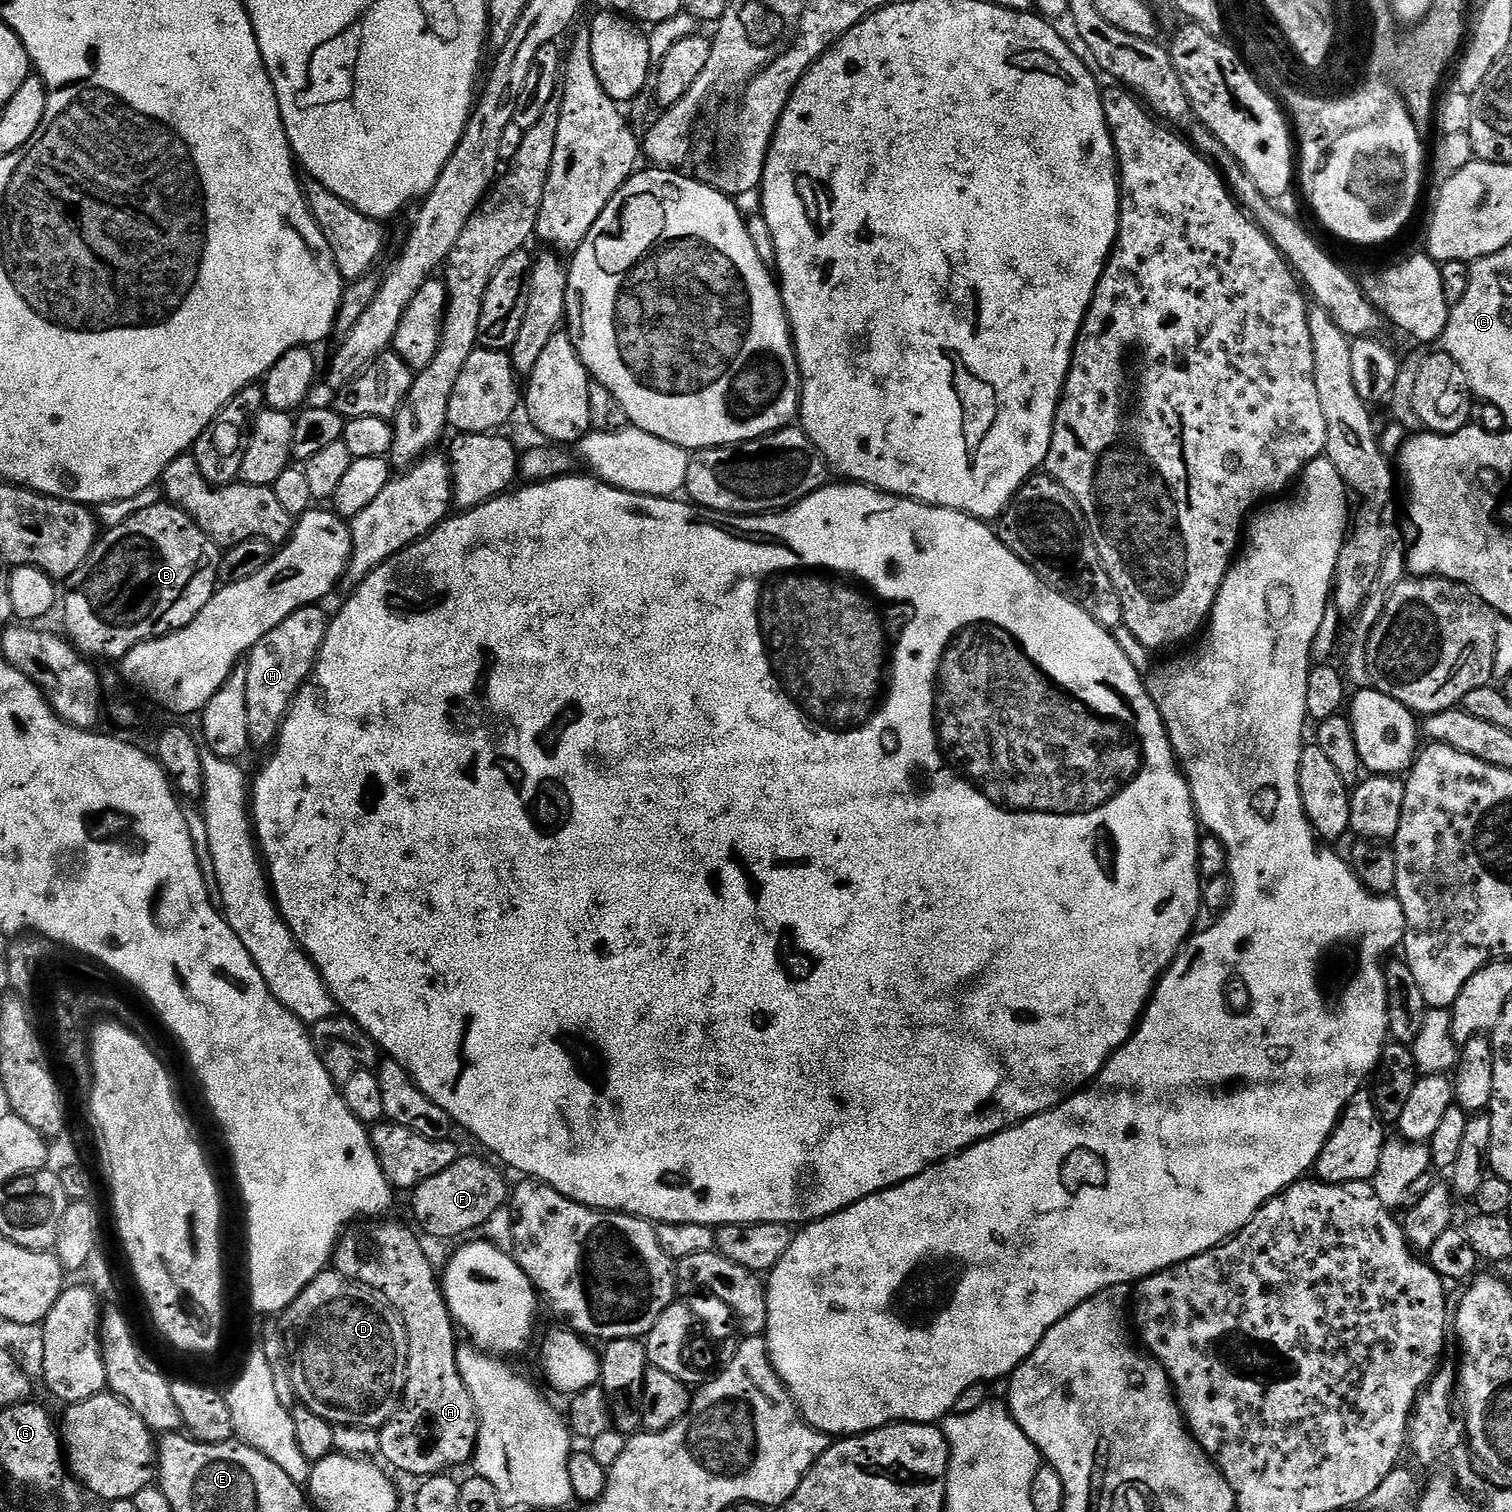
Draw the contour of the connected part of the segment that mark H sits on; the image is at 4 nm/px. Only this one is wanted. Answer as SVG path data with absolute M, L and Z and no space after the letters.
M320 606L298 609L294 614L290 614L290 618L278 622L278 626L274 626L274 630L270 630L270 634L266 634L262 638L262 642L258 642L252 647L252 651L247 653L246 715L250 721L250 738L255 747L266 747L265 749L267 749L279 736L280 727L284 724L284 716L288 712L293 698L300 693L300 687L308 681L308 676L314 670L330 623L329 613L324 613L322 609L323 607Z

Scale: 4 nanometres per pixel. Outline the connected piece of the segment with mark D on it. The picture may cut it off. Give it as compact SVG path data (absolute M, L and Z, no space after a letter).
M325 1270L320 1275L315 1276L302 1290L302 1294L298 1294L296 1301L282 1313L282 1325L285 1333L296 1332L297 1338L300 1339L297 1344L294 1344L291 1363L293 1389L296 1391L297 1401L303 1407L314 1410L314 1414L318 1414L318 1418L326 1418L326 1422L330 1422L334 1426L354 1424L362 1428L375 1428L377 1430L396 1413L397 1408L400 1407L400 1398L404 1395L404 1387L408 1377L408 1331L402 1318L379 1292L375 1292L370 1286L359 1284L356 1280L346 1278L340 1272Z

